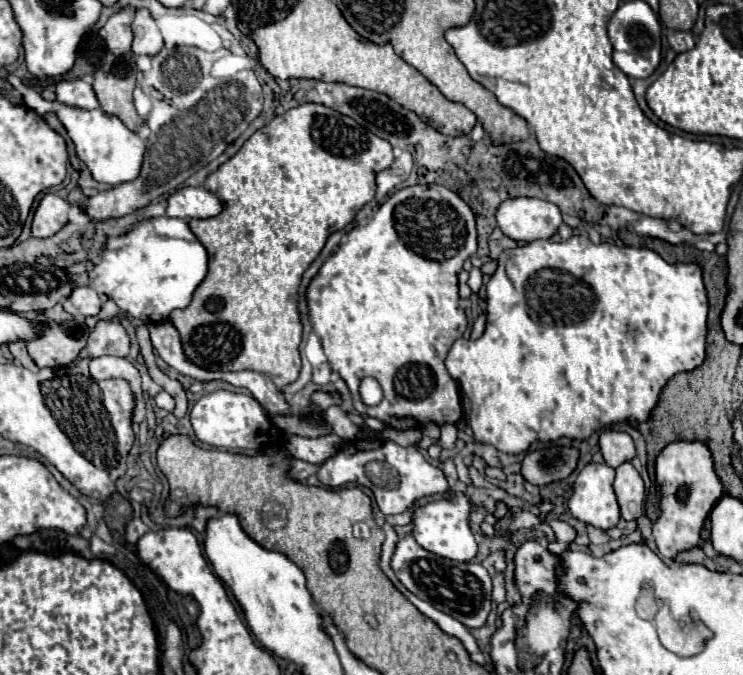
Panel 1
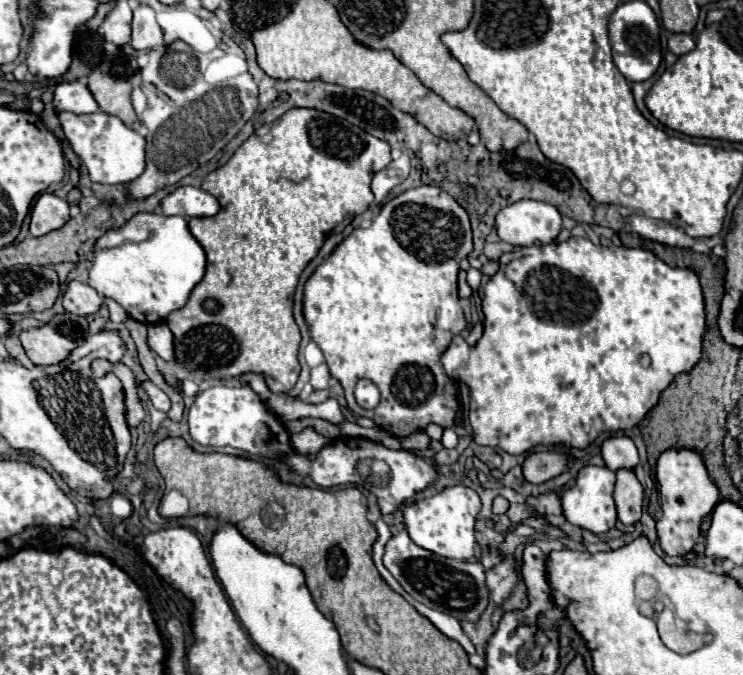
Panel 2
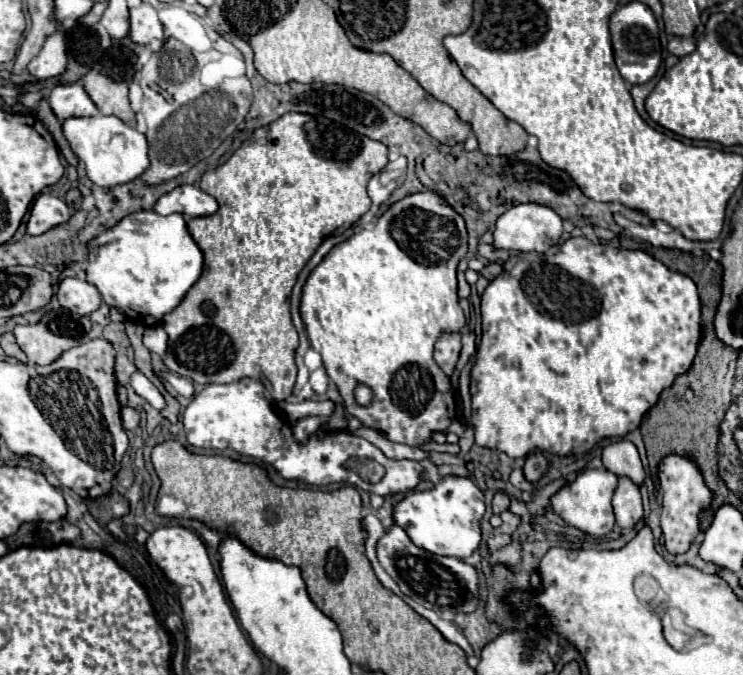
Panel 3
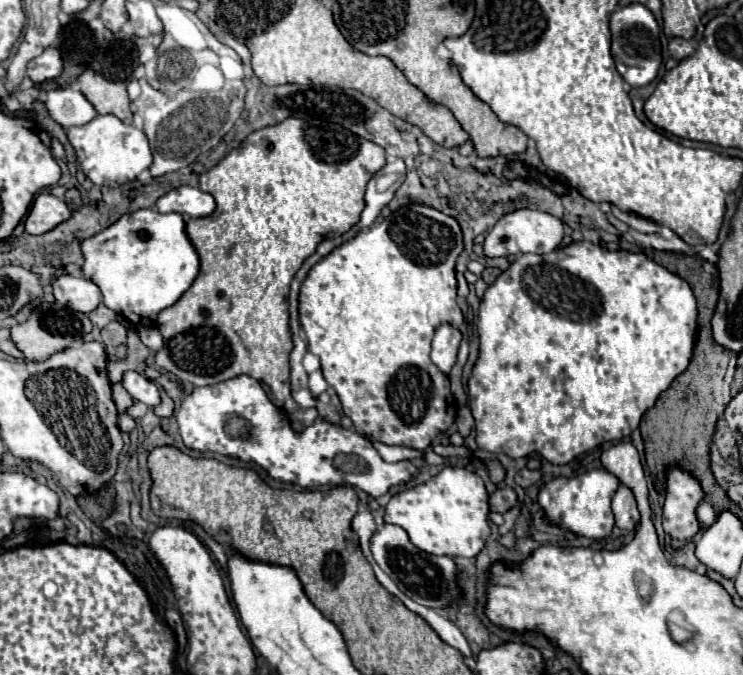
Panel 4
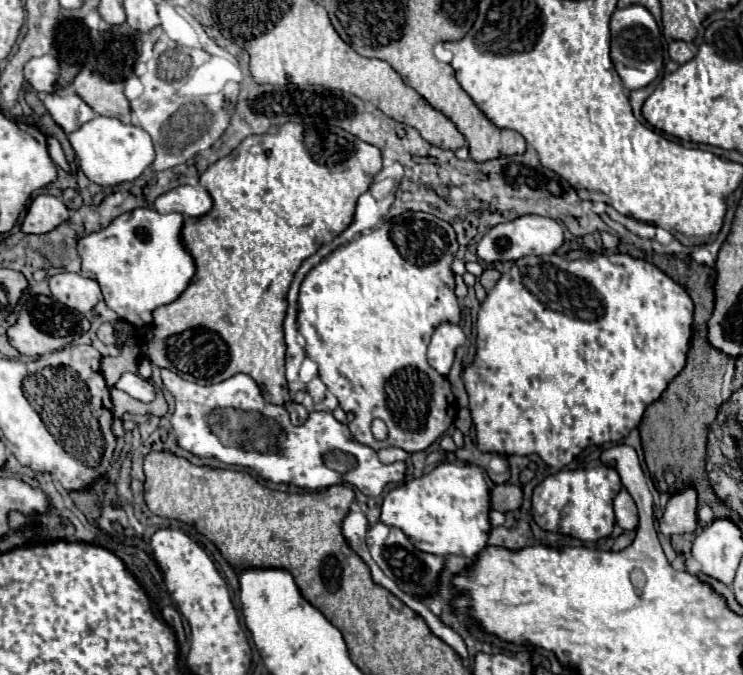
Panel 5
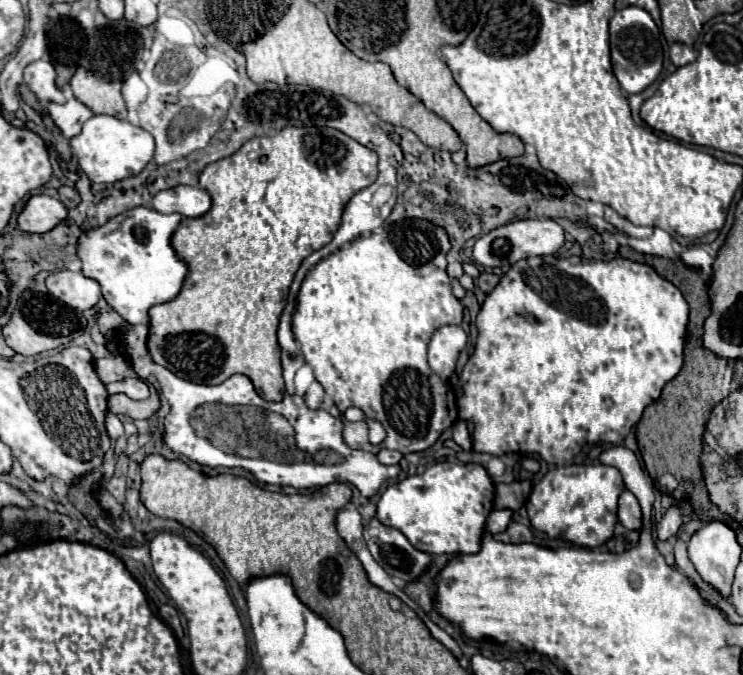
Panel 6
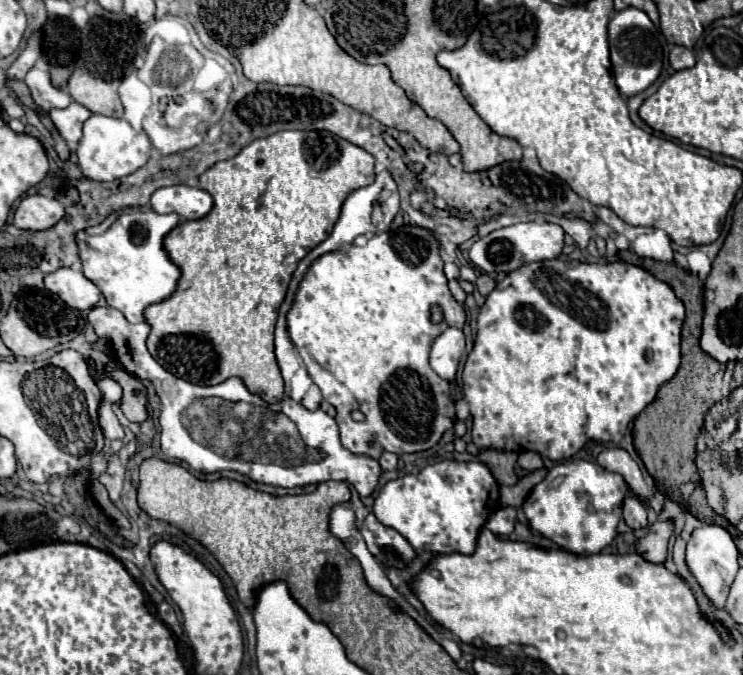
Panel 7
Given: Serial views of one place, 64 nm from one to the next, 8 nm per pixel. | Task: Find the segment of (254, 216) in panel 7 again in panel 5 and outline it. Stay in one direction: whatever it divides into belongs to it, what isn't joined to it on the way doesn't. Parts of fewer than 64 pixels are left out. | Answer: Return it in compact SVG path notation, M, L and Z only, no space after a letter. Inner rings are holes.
M284 124L280 126L278 134L262 134L262 136L250 136L246 138L232 154L228 154L226 158L220 158L218 162L214 162L212 166L208 166L208 170L200 176L200 186L206 188L214 200L212 210L206 216L200 218L188 218L184 220L180 238L184 248L190 252L194 264L196 264L196 274L190 280L186 292L182 292L182 296L178 296L178 300L156 308L152 312L154 316L154 324L152 324L152 338L146 342L148 346L148 358L152 360L152 364L156 364L158 368L168 368L174 374L182 376L184 380L196 382L196 384L218 384L228 380L230 376L244 372L250 378L254 378L254 382L262 388L264 398L272 404L286 404L286 408L290 414L290 419L294 425L300 425L308 418L309 412L302 404L295 403L291 400L290 394L286 394L288 386L286 386L286 378L284 378L284 354L286 354L286 344L284 344L284 334L282 334L282 322L284 322L284 314L286 314L286 292L292 284L292 278L296 274L296 270L300 268L302 260L306 260L308 256L312 256L320 246L330 244L334 240L334 236L338 236L338 232L342 232L346 228L346 224L350 224L352 216L354 216L354 204L358 200L360 194L364 194L368 190L368 186L372 184L374 176L380 172L382 168L382 154L378 148L374 148L372 144L366 144L362 140L358 140L356 136L348 134L342 128L336 126L320 126L320 128L312 128L306 126L302 128L302 124Z

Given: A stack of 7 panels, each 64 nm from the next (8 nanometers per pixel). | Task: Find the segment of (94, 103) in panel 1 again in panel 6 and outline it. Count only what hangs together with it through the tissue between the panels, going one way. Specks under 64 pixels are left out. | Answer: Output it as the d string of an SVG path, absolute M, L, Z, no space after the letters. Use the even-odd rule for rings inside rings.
M70 98L66 104L48 104L48 114L52 116L54 124L60 128L64 138L74 138L80 134L82 124L94 116L90 108L86 108L76 98Z

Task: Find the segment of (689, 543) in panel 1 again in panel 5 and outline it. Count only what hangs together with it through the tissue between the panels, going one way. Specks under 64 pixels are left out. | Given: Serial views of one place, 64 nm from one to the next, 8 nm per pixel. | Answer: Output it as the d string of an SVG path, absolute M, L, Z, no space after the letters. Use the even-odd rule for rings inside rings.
M684 488L668 500L664 516L660 520L660 532L664 536L694 532L698 524L696 520L696 496L694 492L690 492L690 488Z

